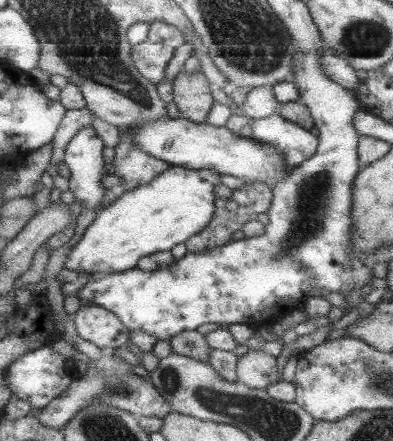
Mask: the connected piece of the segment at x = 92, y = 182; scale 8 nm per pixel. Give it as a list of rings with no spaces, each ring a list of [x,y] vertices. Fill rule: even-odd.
[[[86,126],[77,132],[66,146],[64,161],[71,172],[69,189],[82,211],[95,209],[105,197],[101,179],[106,176],[105,143],[93,126]]]

